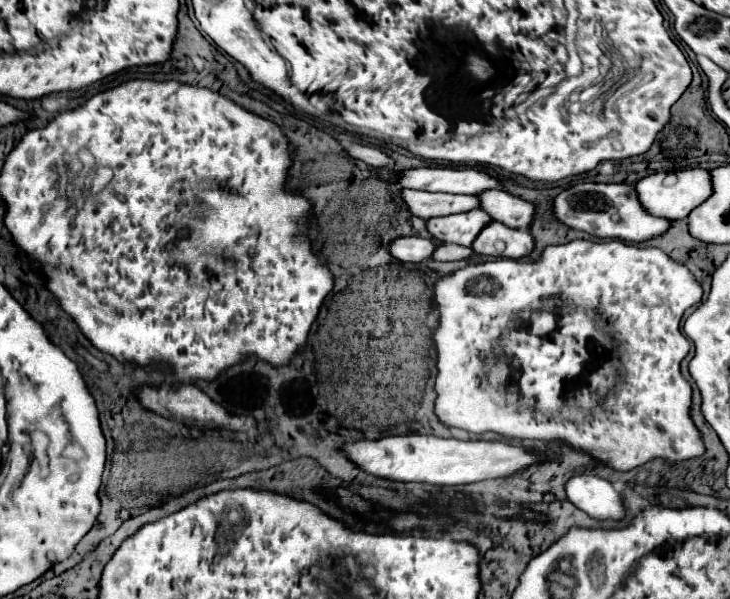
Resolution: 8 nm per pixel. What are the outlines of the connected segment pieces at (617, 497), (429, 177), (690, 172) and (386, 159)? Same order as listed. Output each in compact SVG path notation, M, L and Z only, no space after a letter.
M575 475L565 483L567 499L595 519L623 519L621 493L595 475Z
M421 167L403 171L399 185L407 189L421 191L445 191L461 195L479 195L489 189L503 189L503 185L479 169L441 169L441 167Z
M687 169L687 171L675 171L675 173L653 173L645 179L641 179L635 185L637 193L639 193L639 201L641 205L657 217L669 219L669 221L679 221L679 219L687 219L687 215L701 205L703 201L707 201L707 197L713 195L713 181L711 181L711 173L707 169Z
M349 145L347 151L351 153L351 157L361 159L361 161L365 161L371 167L389 167L391 165L391 157L389 155L385 155L379 149L367 147L367 145Z

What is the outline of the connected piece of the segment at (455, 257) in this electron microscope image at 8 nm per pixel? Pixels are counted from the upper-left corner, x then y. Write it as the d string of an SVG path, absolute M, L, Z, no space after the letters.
M445 243L445 245L437 247L437 251L433 253L433 259L435 261L461 261L461 259L469 259L473 255L475 255L475 251L469 249L469 247Z

